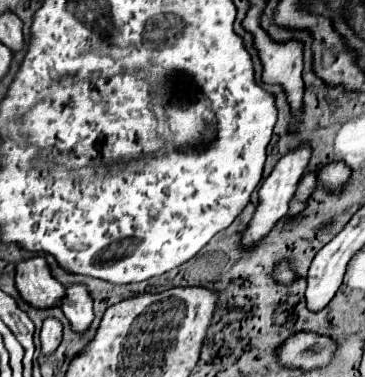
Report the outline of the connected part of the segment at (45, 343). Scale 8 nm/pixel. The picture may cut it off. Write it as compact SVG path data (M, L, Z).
M47 318L41 330L41 354L51 356L61 344L61 324L55 318Z

